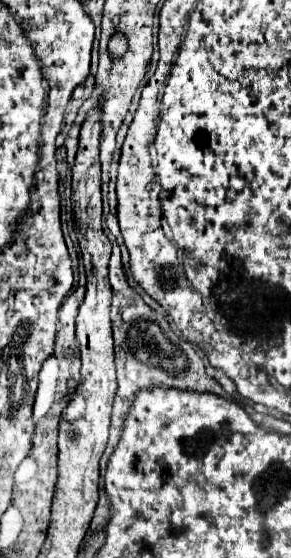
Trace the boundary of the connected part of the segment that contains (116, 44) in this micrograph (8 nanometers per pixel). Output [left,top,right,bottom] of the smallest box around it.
[108,30,128,60]

